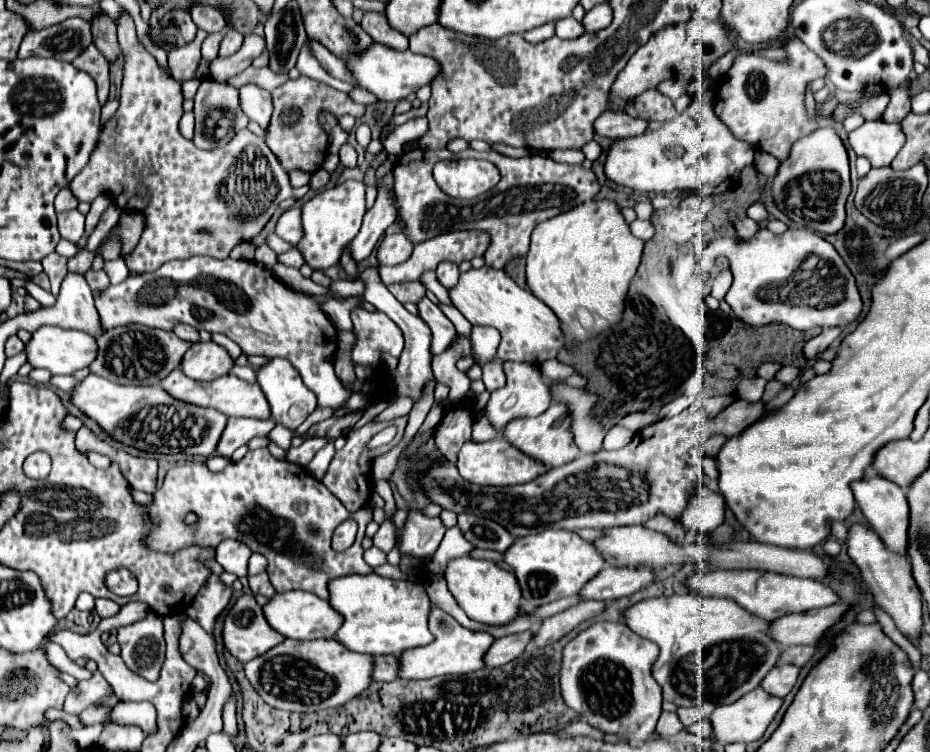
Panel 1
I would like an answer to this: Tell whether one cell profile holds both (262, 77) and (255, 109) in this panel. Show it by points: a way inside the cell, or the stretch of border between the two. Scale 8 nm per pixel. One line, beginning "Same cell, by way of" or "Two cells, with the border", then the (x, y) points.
Two cells, with the border (239, 89), (247, 84), (254, 84), (272, 93)

